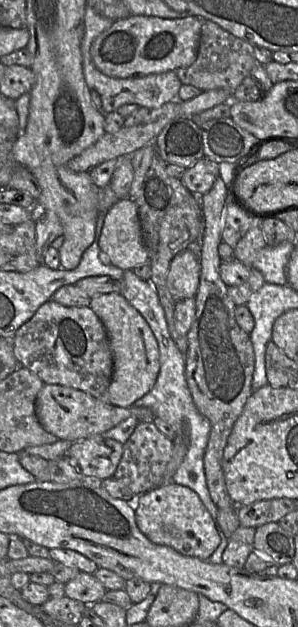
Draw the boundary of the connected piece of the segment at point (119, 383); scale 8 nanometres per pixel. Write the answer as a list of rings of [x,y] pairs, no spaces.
[[[120,293],[94,296],[88,307],[104,325],[113,356],[113,374],[108,388],[110,404],[132,407],[153,388],[159,374],[159,346],[155,335],[143,316]]]

